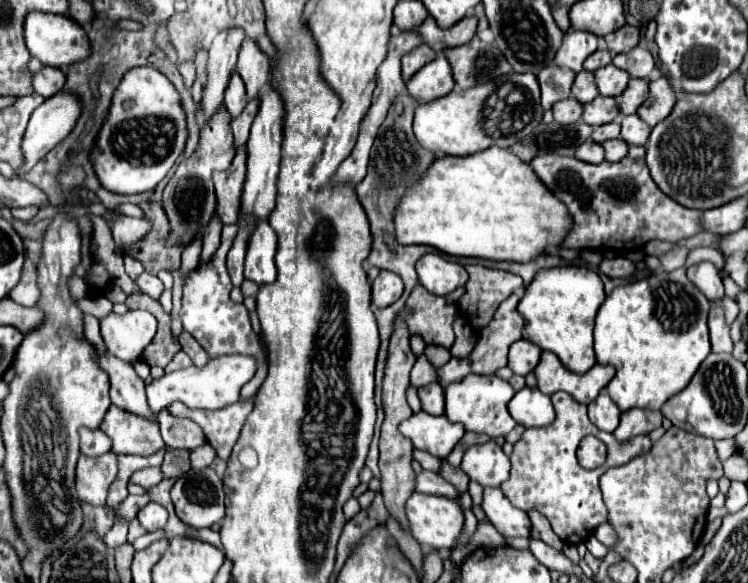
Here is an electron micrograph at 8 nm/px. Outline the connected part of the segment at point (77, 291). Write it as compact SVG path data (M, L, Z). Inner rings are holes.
M73 275L69 281L69 291L74 300L80 300L89 295L86 282L76 275Z

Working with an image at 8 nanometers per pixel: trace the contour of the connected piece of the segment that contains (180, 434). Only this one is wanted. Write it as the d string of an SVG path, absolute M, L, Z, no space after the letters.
M164 410L158 414L158 422L160 422L162 438L168 448L194 450L194 448L200 448L208 442L202 428L198 428L192 420L174 418Z

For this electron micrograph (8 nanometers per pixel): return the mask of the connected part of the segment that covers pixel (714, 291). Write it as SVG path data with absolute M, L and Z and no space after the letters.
M700 262L700 264L690 266L688 268L688 278L710 302L716 302L716 300L724 298L724 286L722 286L718 268L714 264Z

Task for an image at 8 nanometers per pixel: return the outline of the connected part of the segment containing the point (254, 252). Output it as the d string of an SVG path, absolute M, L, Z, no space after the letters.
M254 220L254 230L250 232L250 244L246 250L244 278L256 284L268 284L276 280L274 254L278 248L276 232L270 228L268 220Z

